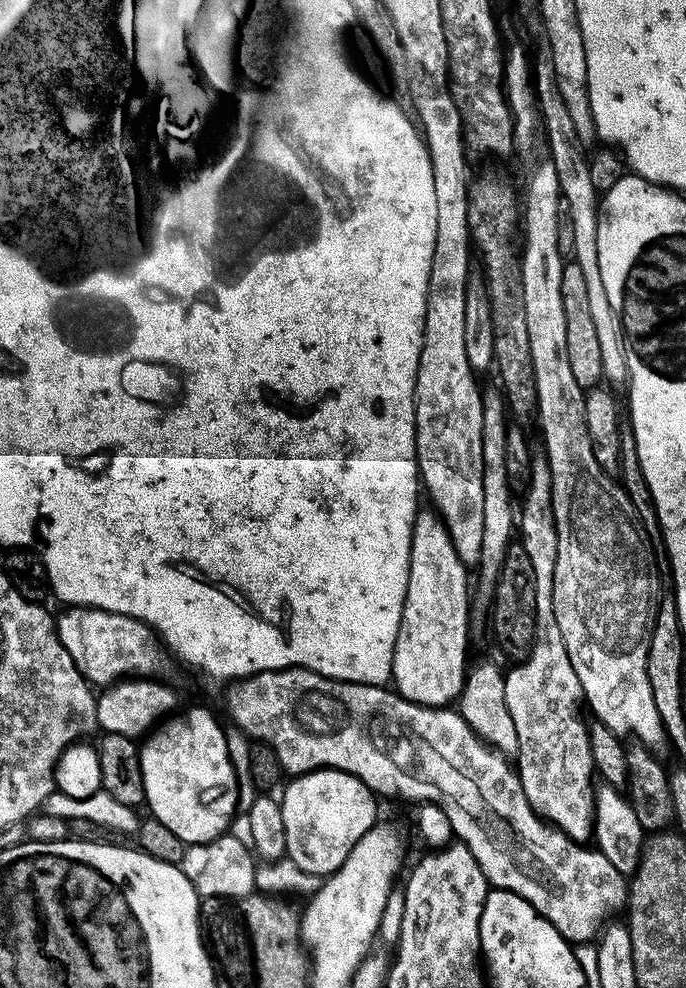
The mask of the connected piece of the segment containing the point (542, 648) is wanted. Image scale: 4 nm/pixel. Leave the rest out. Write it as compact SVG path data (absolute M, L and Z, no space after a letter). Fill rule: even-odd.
M545 618L541 624L539 621L538 632L539 635L535 637L527 653L528 661L518 665L517 668L507 669L504 678L506 710L510 710L510 718L514 718L514 730L518 730L518 746L520 747L518 775L522 790L525 791L533 811L537 812L549 825L560 829L569 839L588 842L594 836L594 794L591 790L594 765L589 755L588 728L580 722L578 712L580 704L582 706L580 683L570 666L566 646L562 642L560 631L557 630L555 623L548 618Z

